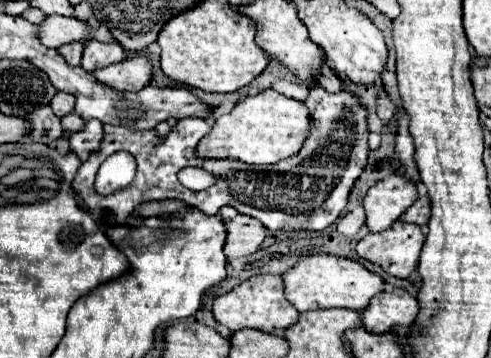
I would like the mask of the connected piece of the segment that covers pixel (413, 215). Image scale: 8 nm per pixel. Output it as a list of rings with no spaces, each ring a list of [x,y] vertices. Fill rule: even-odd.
[[[422,193],[422,195],[414,201],[414,205],[406,211],[404,221],[406,221],[406,223],[416,223],[416,225],[424,227],[424,225],[428,223],[428,219],[430,219],[430,199],[428,199],[426,193]]]

